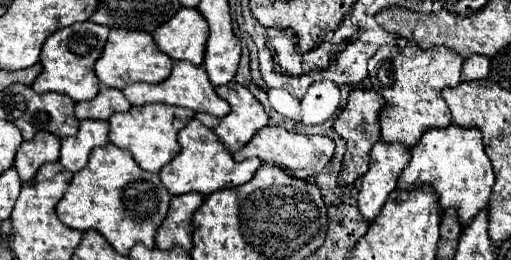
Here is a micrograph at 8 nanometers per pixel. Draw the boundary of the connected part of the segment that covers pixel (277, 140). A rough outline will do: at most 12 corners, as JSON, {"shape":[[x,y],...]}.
{"shape":[[266,125],[234,159],[258,157],[294,177],[318,175],[334,155],[324,135]]}

